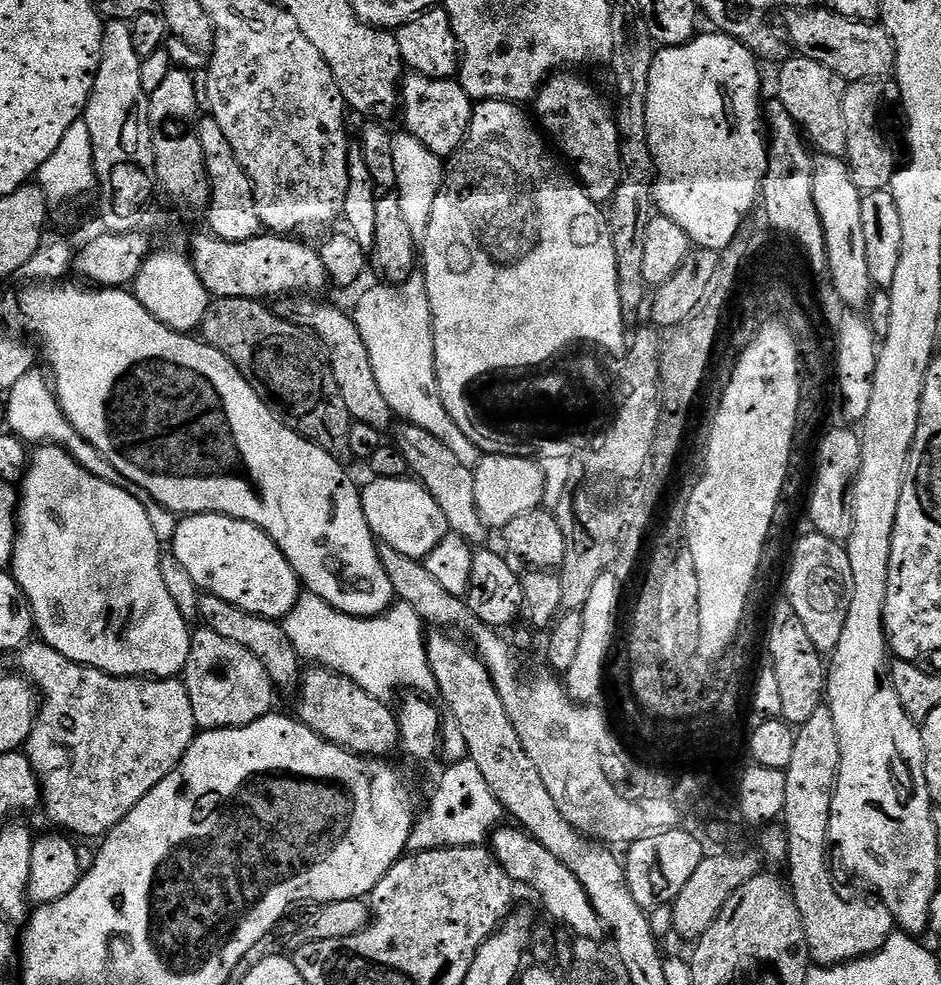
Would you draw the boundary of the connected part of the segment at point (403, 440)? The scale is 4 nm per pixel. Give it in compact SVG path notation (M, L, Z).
M407 422L399 426L400 429L399 427L395 429L397 432L394 446L402 450L411 475L424 485L426 491L434 498L434 502L442 506L442 514L446 514L449 529L462 534L462 538L466 538L474 546L483 545L490 532L484 527L480 512L476 509L473 469L462 466L462 462L458 462L458 454L454 454L454 450L450 450L446 442L438 442L438 438L430 434L430 430L422 430L422 426L414 426Z

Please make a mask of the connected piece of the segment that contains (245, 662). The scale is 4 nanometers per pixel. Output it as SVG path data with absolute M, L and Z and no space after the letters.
M200 626L192 632L192 645L188 661L182 673L186 690L190 694L190 706L194 706L196 727L200 730L213 728L241 728L258 718L269 715L272 708L274 685L266 666L238 642L229 642L222 634Z

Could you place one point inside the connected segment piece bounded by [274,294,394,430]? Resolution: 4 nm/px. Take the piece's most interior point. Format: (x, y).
(347, 354)

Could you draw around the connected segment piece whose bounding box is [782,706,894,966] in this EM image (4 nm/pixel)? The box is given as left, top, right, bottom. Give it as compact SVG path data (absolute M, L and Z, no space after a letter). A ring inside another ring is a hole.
M822 706L818 710L814 710L814 714L810 717L810 722L799 725L796 733L796 741L794 742L794 754L790 757L790 766L784 769L786 774L786 806L782 817L782 827L788 834L788 862L786 865L787 883L790 885L790 891L794 902L798 906L798 914L802 914L802 926L806 930L806 942L808 943L808 955L811 963L816 966L831 966L833 964L848 964L851 960L860 960L864 956L872 956L878 951L882 945L894 935L894 921L890 910L884 905L879 898L873 899L873 904L868 900L843 900L840 897L838 889L832 885L832 876L828 873L828 852L830 856L830 845L828 842L828 827L830 826L830 806L832 805L832 791L836 789L836 776L840 773L840 747L838 746L838 729L834 727L834 714L828 707Z

